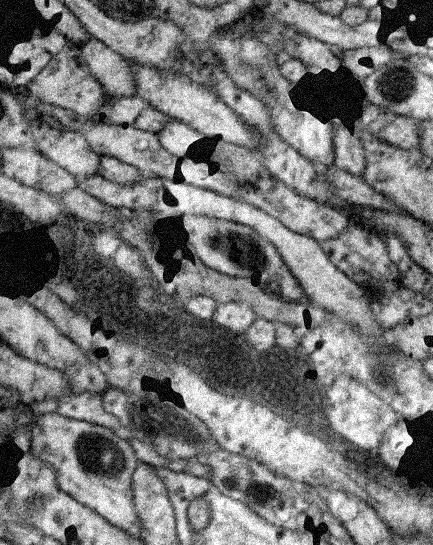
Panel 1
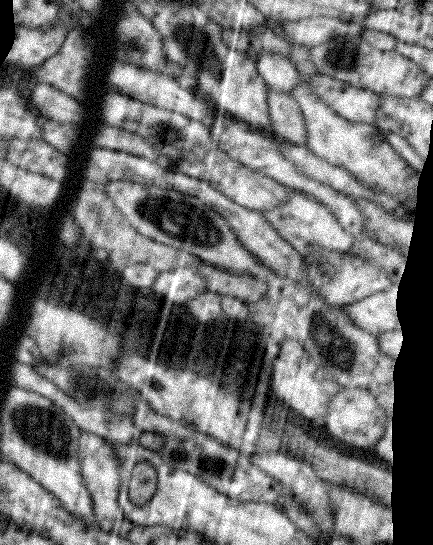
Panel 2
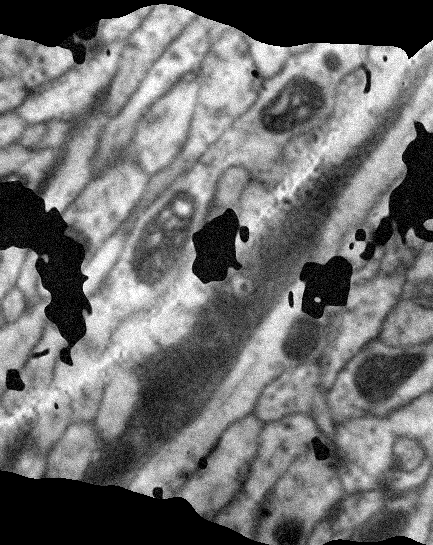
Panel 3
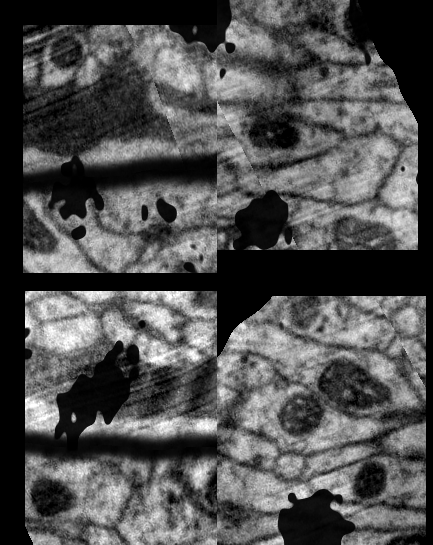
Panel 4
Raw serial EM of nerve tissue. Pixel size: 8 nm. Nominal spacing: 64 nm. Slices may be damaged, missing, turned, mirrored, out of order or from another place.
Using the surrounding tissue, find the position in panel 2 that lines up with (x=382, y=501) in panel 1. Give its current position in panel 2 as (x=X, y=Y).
(x=333, y=475)

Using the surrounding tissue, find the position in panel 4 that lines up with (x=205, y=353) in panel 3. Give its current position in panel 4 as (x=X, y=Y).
(x=151, y=391)

